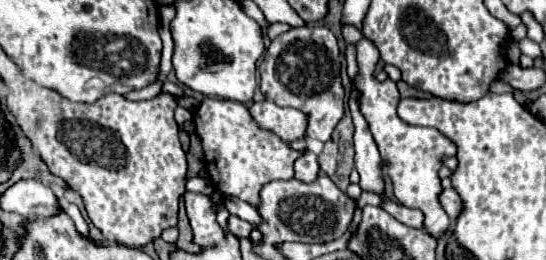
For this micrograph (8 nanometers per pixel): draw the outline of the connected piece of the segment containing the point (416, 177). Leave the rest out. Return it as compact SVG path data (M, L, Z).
M361 40L357 44L357 64L359 64L359 76L355 80L355 86L363 92L361 96L361 112L369 124L369 130L379 146L379 152L383 160L387 160L387 172L389 178L393 180L393 192L395 198L407 206L407 208L417 208L425 214L423 220L423 230L429 232L433 238L441 238L449 230L449 216L441 208L437 196L443 190L441 180L437 176L437 170L441 168L441 158L443 156L453 156L455 154L455 144L441 136L435 128L421 128L421 126L411 126L405 124L397 116L397 102L399 102L399 92L395 82L377 82L373 76L375 64L379 60L377 48L369 40Z

